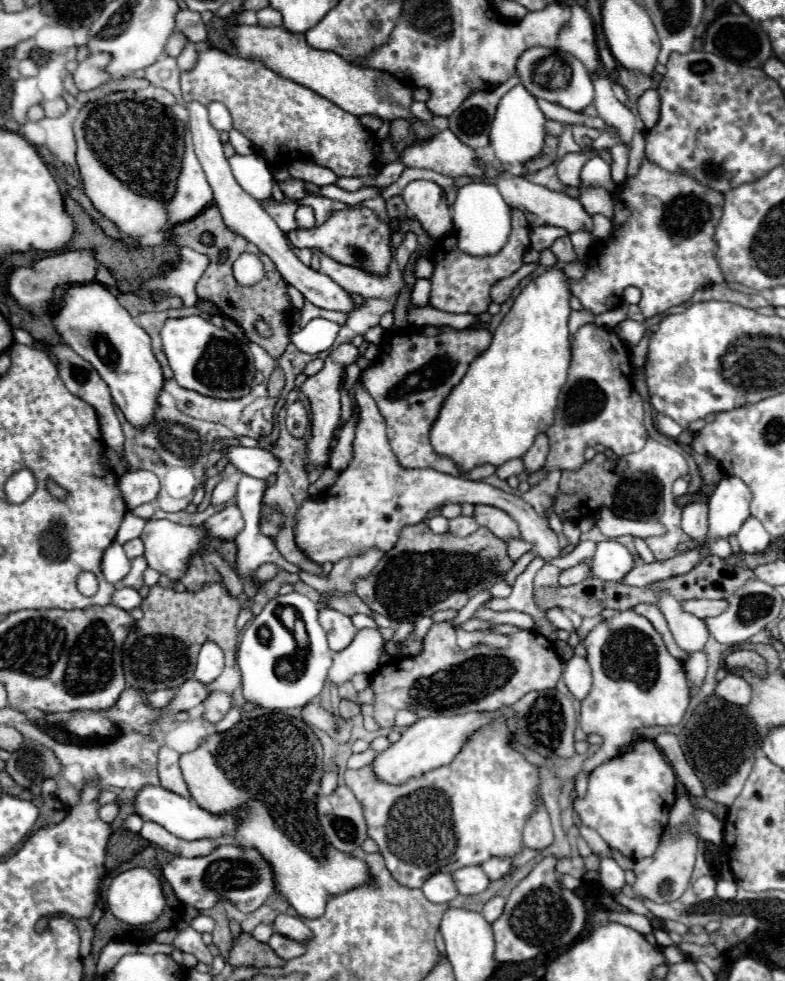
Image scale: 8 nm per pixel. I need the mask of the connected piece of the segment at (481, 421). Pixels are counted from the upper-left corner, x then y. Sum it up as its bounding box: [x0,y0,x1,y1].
[430,265,570,471]

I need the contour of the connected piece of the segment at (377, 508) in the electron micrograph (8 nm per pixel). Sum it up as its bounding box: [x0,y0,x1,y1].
[296,385,562,561]

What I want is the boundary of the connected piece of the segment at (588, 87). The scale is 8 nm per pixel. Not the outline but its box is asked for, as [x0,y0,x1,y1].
[516,47,594,111]

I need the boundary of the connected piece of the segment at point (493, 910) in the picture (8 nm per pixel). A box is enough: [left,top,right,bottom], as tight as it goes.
[482,897,506,923]

